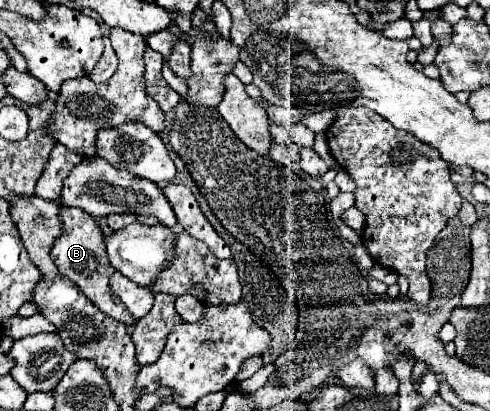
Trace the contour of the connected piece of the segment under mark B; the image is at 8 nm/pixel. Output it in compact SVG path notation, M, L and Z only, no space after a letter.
M61 206L59 218L61 218L61 236L51 246L51 258L53 258L55 266L59 268L59 274L63 274L75 286L79 286L79 290L103 314L107 314L107 316L131 326L135 320L131 318L131 314L127 312L123 302L119 302L119 298L113 296L111 290L109 290L109 278L113 274L113 266L107 260L105 244L103 244L103 232L97 226L97 222L93 220L93 216L89 216L85 210L79 210L79 208Z

